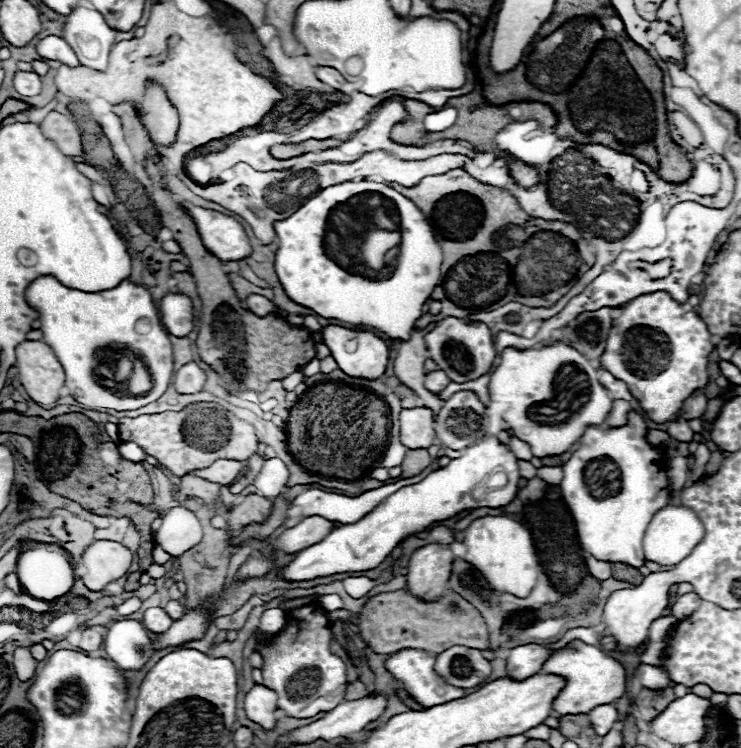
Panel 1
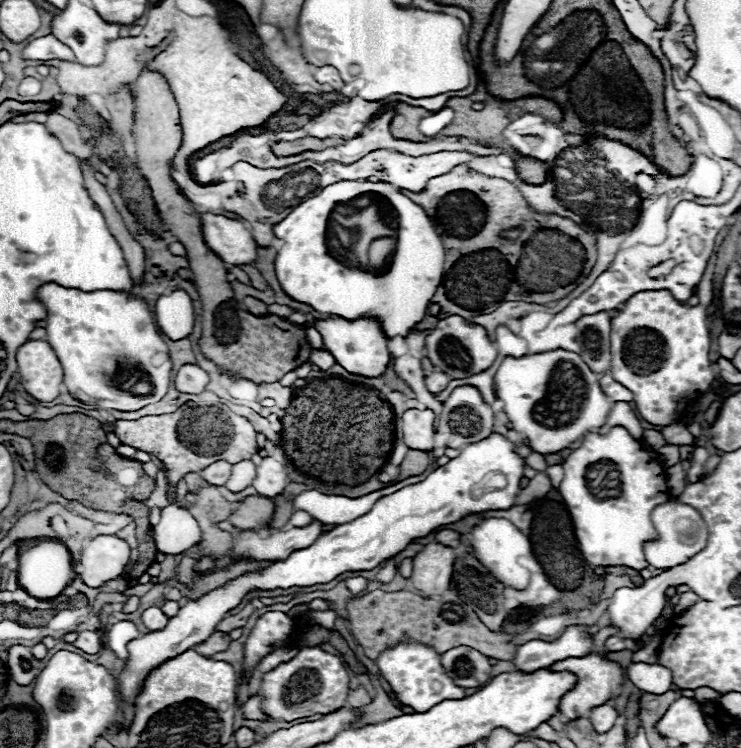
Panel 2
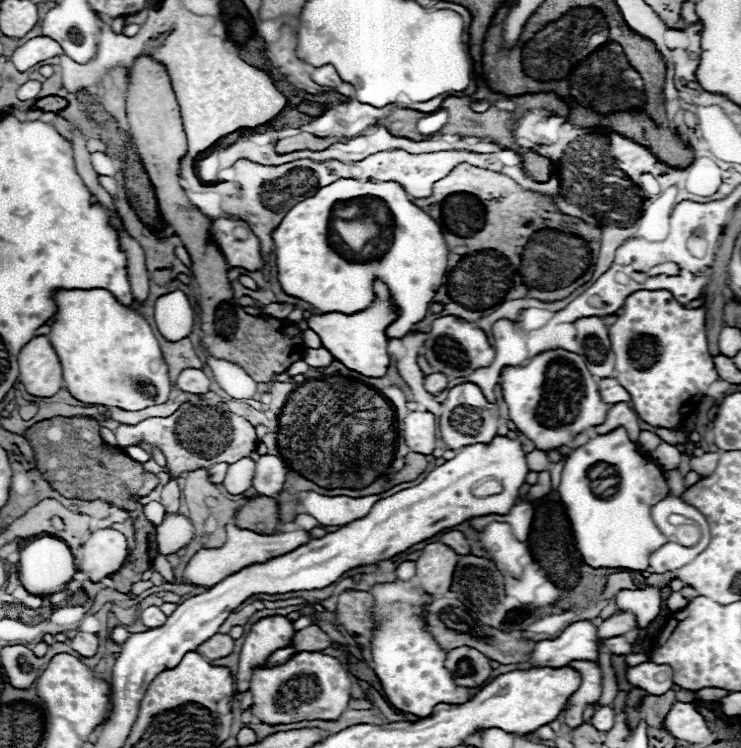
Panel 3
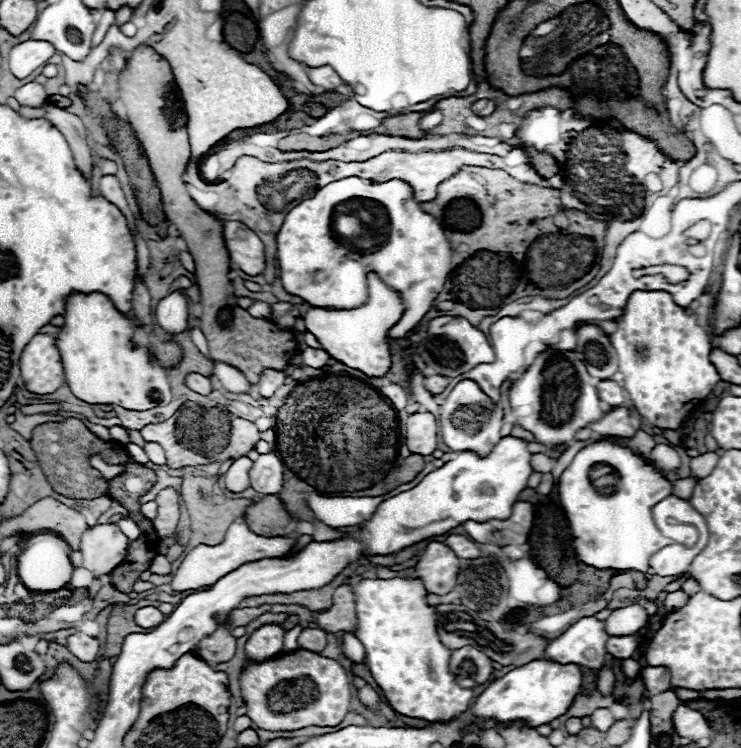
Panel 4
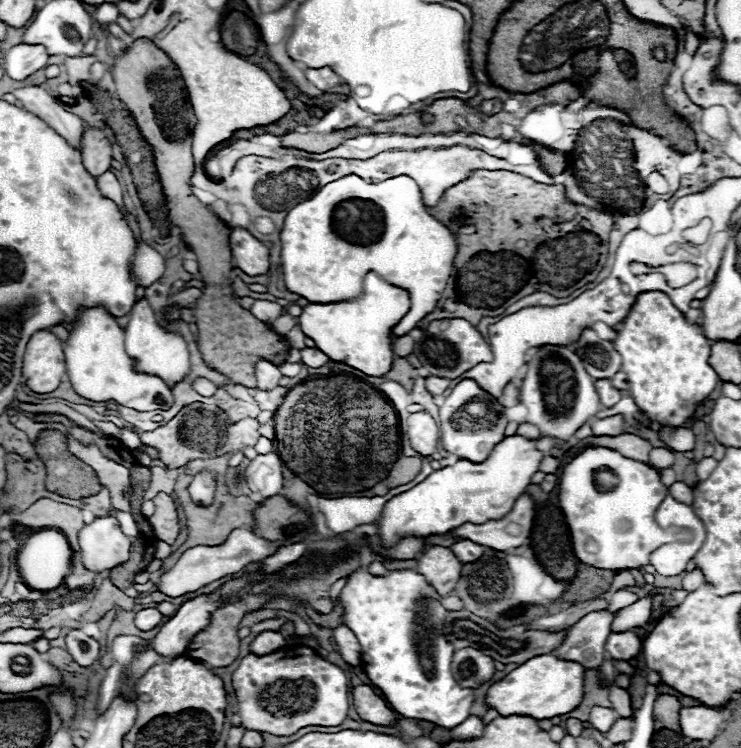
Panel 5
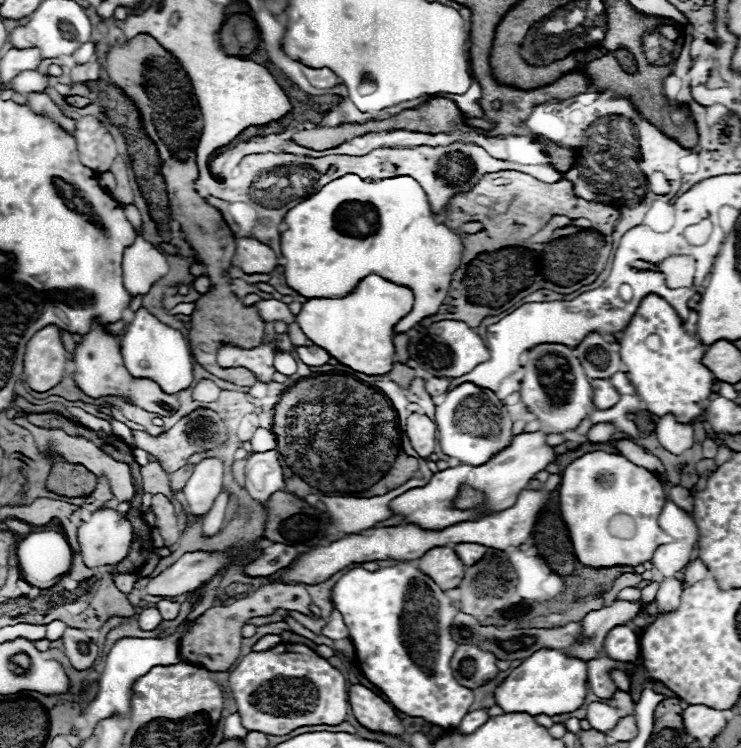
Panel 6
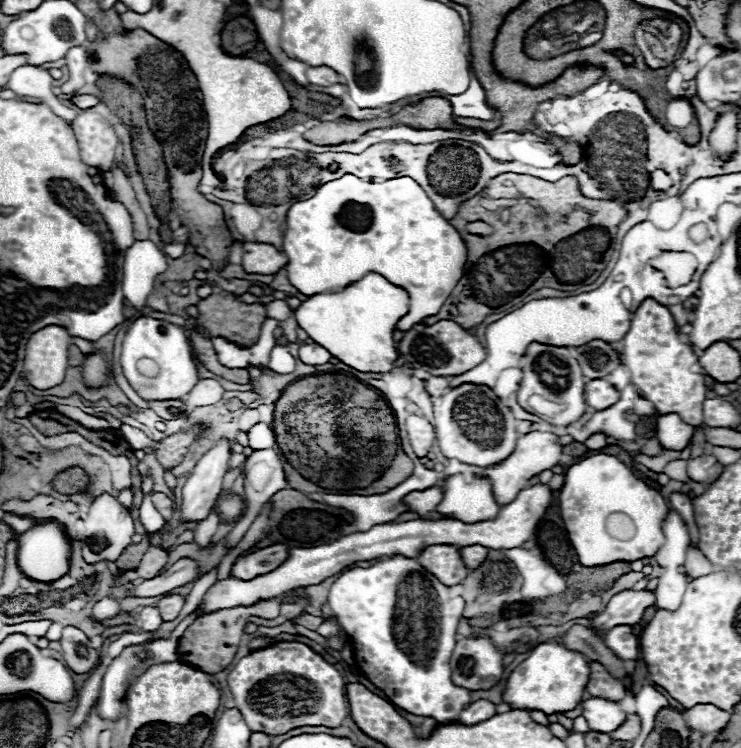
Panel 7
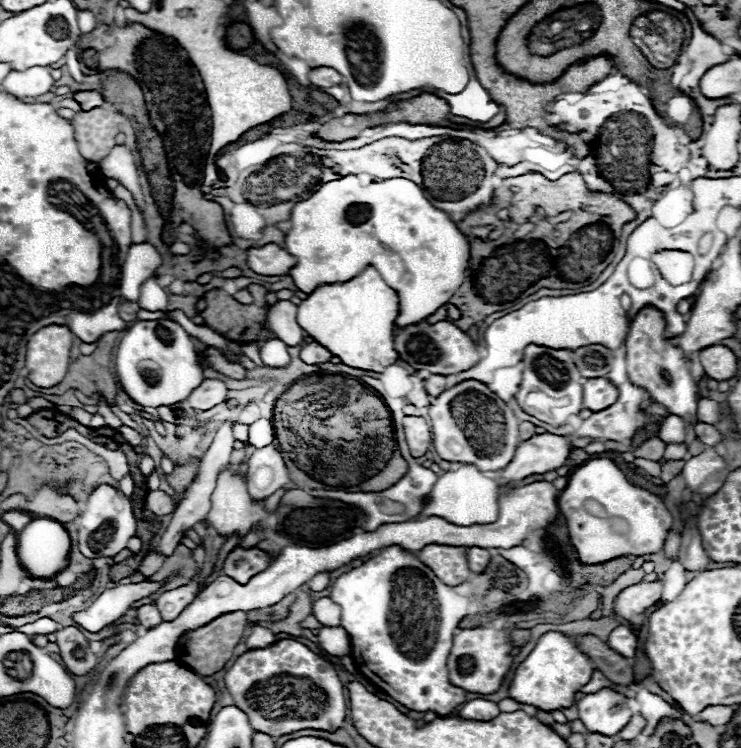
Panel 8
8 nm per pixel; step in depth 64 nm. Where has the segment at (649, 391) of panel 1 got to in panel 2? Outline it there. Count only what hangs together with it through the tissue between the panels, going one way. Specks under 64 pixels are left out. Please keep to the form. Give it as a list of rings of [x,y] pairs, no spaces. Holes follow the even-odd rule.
[[[706,288],[706,302],[686,306],[668,290],[638,292],[624,302],[610,330],[610,374],[634,394],[636,408],[644,420],[668,426],[684,412],[684,400],[706,392],[714,382],[708,360],[710,332],[706,326],[706,304],[712,288]]]

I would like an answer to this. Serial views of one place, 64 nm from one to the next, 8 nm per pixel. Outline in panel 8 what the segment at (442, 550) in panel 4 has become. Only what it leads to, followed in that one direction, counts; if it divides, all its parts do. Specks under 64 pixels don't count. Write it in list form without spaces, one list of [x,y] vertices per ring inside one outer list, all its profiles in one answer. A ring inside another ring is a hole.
[[[428,544],[420,552],[416,552],[418,560],[426,564],[444,584],[458,586],[468,580],[472,574],[466,560],[466,546],[444,546],[444,544]]]

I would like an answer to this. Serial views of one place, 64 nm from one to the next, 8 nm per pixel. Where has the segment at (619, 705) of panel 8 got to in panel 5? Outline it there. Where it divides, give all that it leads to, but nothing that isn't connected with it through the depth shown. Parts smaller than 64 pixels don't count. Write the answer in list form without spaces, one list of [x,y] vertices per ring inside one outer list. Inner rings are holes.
[[[594,706],[594,708],[590,710],[588,722],[590,722],[596,730],[600,730],[600,732],[608,732],[608,730],[612,728],[612,724],[616,722],[616,716],[614,716],[614,712],[612,712],[610,708]]]

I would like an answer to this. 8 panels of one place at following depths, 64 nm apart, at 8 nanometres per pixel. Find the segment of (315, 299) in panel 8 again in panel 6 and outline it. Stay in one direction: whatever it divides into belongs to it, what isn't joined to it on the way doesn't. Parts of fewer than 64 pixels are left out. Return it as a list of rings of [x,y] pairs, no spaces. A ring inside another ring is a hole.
[[[368,274],[356,292],[344,298],[310,298],[302,304],[296,322],[316,346],[326,348],[338,362],[368,376],[382,376],[390,372],[394,364],[394,326],[410,312],[412,302],[412,290],[392,284],[378,274]]]

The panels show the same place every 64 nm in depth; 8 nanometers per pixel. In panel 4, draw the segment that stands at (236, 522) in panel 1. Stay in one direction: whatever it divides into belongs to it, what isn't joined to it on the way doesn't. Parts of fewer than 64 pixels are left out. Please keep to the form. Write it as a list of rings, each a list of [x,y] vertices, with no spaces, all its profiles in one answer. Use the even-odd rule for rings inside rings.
[[[264,496],[246,508],[244,524],[260,536],[294,536],[298,520],[290,518],[276,496]]]

